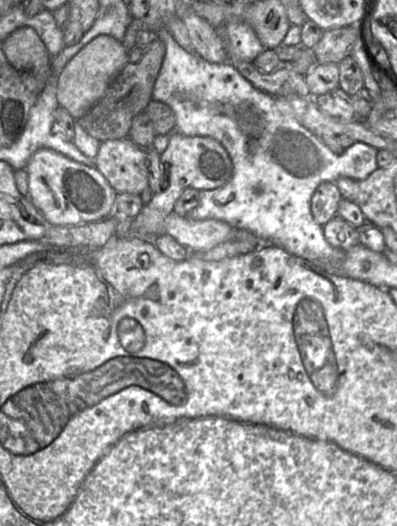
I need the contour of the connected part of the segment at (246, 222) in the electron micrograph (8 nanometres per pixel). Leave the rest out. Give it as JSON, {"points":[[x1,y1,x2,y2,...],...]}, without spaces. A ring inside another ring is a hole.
{"points":[[171,42,169,51,165,52,153,87,152,99,171,107,176,117,174,132,217,140,227,150,233,164,231,179,218,188,200,190,198,205,186,217,192,220,221,220,236,229,248,230,265,244,280,246,329,274,342,276,341,264,345,259,345,251,331,246,325,239,323,227,312,216,311,197,323,182,335,182,341,177,355,181,366,179,378,168,378,150,375,147,355,142,341,155,333,153,289,111,280,109,276,97,257,89,245,79,229,61,229,56,225,63,210,63,174,42]]}

